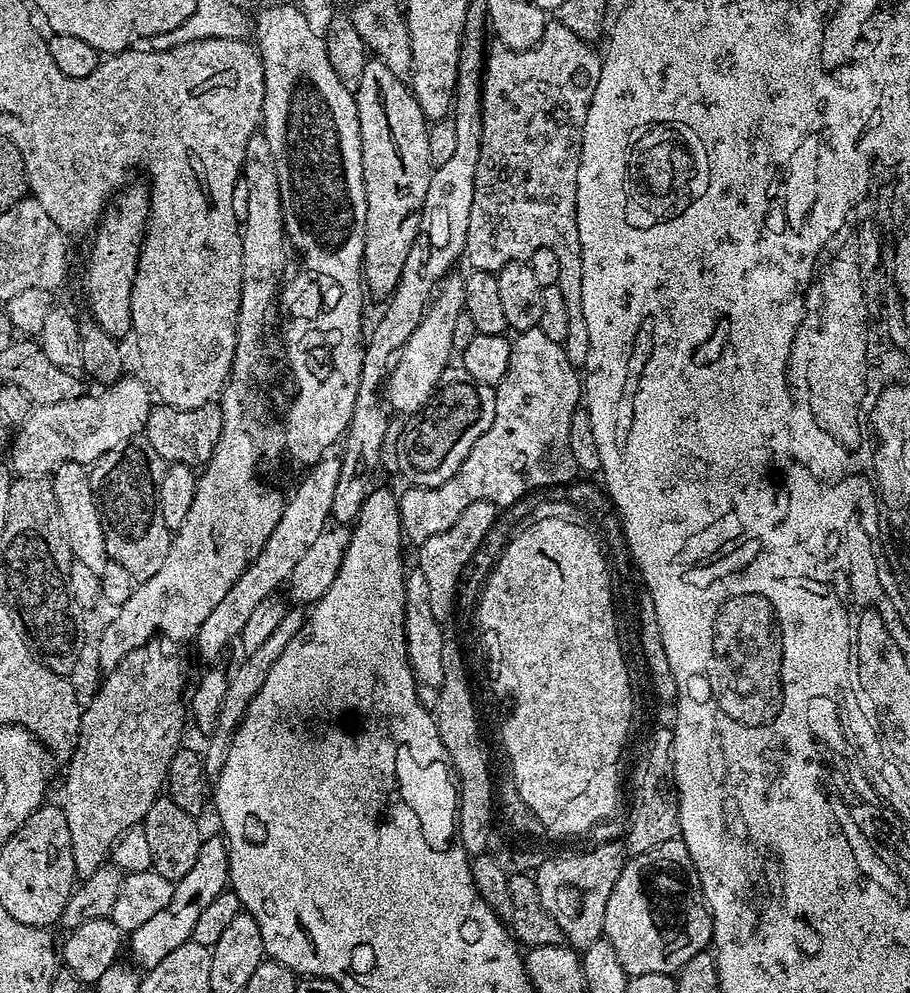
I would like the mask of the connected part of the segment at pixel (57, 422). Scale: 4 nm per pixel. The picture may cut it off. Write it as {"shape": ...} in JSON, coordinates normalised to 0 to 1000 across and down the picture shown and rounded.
{"shape":[[[137,377],[132,380],[129,387],[111,390],[105,393],[110,395],[103,396],[102,399],[93,397],[86,401],[77,401],[58,407],[38,408],[35,416],[29,421],[29,425],[21,427],[12,440],[12,474],[19,480],[37,481],[42,479],[48,481],[73,465],[86,465],[93,469],[100,469],[108,461],[112,461],[112,457],[125,453],[125,449],[134,449],[140,443],[151,442],[157,436],[160,421],[169,409],[169,399],[162,386],[153,378],[149,379]]]}

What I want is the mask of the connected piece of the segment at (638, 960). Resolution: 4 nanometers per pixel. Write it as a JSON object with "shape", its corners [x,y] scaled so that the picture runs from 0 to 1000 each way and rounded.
{"shape":[[[744,844],[719,852],[719,856],[687,865],[684,880],[670,896],[670,908],[666,908],[666,928],[663,946],[675,953],[679,967],[691,983],[701,981],[742,981],[763,961],[775,958],[782,950],[782,920],[774,908],[774,895],[769,893],[767,876],[758,865],[751,846]]]}

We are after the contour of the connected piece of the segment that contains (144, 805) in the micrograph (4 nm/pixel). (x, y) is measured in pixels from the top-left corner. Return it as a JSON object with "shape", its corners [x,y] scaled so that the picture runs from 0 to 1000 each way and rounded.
{"shape":[[[173,647],[140,657],[127,672],[118,678],[114,690],[101,706],[91,710],[88,719],[88,738],[74,762],[75,778],[70,781],[73,832],[77,832],[77,852],[81,862],[85,883],[103,880],[115,873],[123,854],[138,836],[157,827],[160,816],[177,801],[181,793],[187,763],[198,752],[204,729],[204,701],[202,697],[202,669],[193,661],[180,657]]]}

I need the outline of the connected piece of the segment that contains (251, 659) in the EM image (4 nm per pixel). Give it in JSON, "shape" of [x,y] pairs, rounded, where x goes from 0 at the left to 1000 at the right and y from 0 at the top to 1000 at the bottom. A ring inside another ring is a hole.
{"shape":[[[318,611],[313,621],[310,622],[310,626],[305,627],[297,642],[293,642],[292,647],[288,648],[284,655],[266,664],[268,666],[259,674],[254,674],[251,690],[248,691],[248,703],[244,705],[244,715],[240,717],[237,735],[232,738],[230,745],[233,746],[229,749],[229,757],[225,756],[223,758],[224,774],[229,777],[230,782],[236,783],[244,775],[244,771],[248,767],[251,750],[254,749],[259,732],[266,727],[266,723],[270,719],[279,699],[284,699],[284,695],[288,695],[288,687],[292,687],[292,679],[297,679],[301,667],[305,667],[305,663],[310,663],[310,655],[314,655],[314,651],[319,651],[319,646],[323,642],[323,638],[327,638],[327,634],[332,634],[335,623],[336,616],[333,611]]]}

